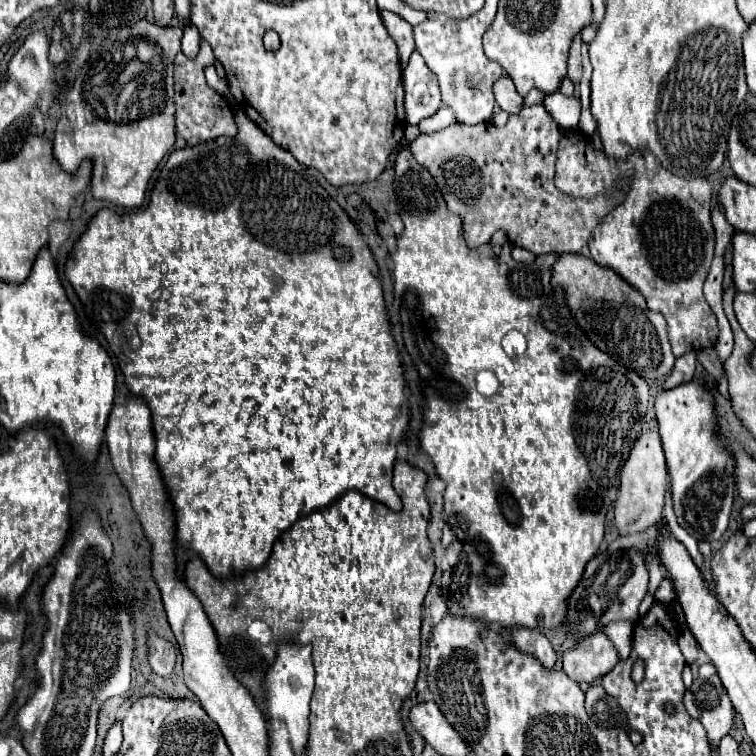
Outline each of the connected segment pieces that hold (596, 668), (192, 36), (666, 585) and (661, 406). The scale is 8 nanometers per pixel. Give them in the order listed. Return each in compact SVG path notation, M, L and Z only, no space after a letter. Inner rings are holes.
M597 631L563 655L563 671L575 683L593 685L619 661L619 651L611 639L603 631Z
M185 25L185 33L183 33L183 53L193 61L193 57L197 55L199 51L199 43L201 43L201 37L199 37L199 31L195 29L195 25Z
M665 577L665 579L661 581L661 585L655 589L655 601L661 603L661 605L667 605L667 603L671 603L673 599L675 599L673 585L671 585L671 581Z
M695 381L677 385L671 391L661 391L655 399L655 415L667 457L675 515L679 519L679 525L689 535L693 535L697 541L709 543L721 541L721 537L725 535L735 497L735 463L731 459L731 453L725 453L725 449L719 447L713 439L717 427L713 407L715 401L711 393Z

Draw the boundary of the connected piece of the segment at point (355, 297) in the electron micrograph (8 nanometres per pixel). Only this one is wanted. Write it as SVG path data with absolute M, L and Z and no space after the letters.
M235 109L235 123L237 123L237 135L235 137L219 137L207 143L199 143L193 147L183 147L183 149L175 149L169 159L165 161L155 187L151 191L151 201L147 205L147 209L143 211L131 211L130 213L115 213L109 209L101 209L89 223L87 231L77 239L77 243L73 245L73 251L69 253L67 259L67 271L65 277L71 283L71 287L75 289L77 297L83 303L85 315L89 317L91 325L95 329L99 329L111 351L117 357L117 363L125 375L125 385L131 393L131 397L141 397L147 407L151 409L151 419L153 419L153 433L155 433L155 461L157 467L161 469L161 477L169 495L169 501L173 503L173 515L175 515L175 537L179 545L187 545L191 547L207 565L207 569L211 569L211 573L215 573L215 577L231 577L243 573L243 569L259 569L259 565L263 565L263 561L267 561L267 557L271 555L273 543L299 519L307 517L309 513L313 513L315 509L323 509L327 505L331 505L333 501L337 501L343 493L347 491L359 491L375 501L385 503L387 507L391 507L393 511L401 509L401 499L395 493L393 485L391 485L391 477L393 477L393 463L397 459L395 455L395 445L397 441L403 437L403 431L407 427L409 421L409 404L403 389L405 389L405 379L403 379L403 369L401 369L401 361L393 343L393 335L389 329L389 319L385 319L385 301L383 301L383 287L381 287L381 279L379 279L379 269L377 263L369 251L369 247L365 245L365 241L361 239L361 235L357 233L357 227L353 225L353 221L349 219L349 215L339 207L339 203L319 185L319 181L307 171L307 167L303 167L301 163L297 163L297 159L281 149L279 145L275 145L271 141L271 137L267 137L267 133L263 133L263 129L259 129L259 125L255 125L241 109Z

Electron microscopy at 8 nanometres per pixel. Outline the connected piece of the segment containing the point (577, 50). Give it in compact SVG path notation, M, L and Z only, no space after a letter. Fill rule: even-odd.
M575 37L569 53L569 79L579 85L581 81L581 37Z

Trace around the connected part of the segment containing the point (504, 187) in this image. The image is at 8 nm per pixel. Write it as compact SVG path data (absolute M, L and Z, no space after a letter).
M532 89L524 98L523 106L519 115L511 115L505 127L495 127L491 123L481 123L481 125L463 125L463 123L453 123L437 133L429 135L419 135L411 143L411 151L415 159L429 169L429 173L435 177L439 191L443 193L443 199L447 201L447 209L451 213L459 215L463 221L463 235L465 241L471 249L477 245L489 243L491 235L497 229L503 229L515 247L523 247L535 255L545 255L545 253L559 253L559 251L575 251L579 253L599 223L599 219L609 213L621 199L623 191L617 191L615 195L605 195L597 197L595 201L571 201L567 195L563 195L555 183L555 161L557 161L557 145L561 131L555 125L555 121L549 117L545 107L541 107L545 95L537 89Z

